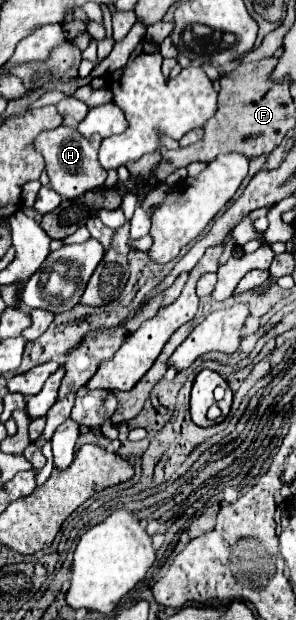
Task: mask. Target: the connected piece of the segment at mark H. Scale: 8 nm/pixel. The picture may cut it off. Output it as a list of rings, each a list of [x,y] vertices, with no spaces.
[[[64,124],[54,130],[40,132],[34,142],[34,150],[42,154],[46,160],[46,174],[50,178],[50,188],[56,190],[62,198],[72,200],[92,188],[102,186],[106,182],[106,168],[102,168],[98,162],[100,142],[102,138],[98,134],[86,138],[76,128],[68,128]]]

